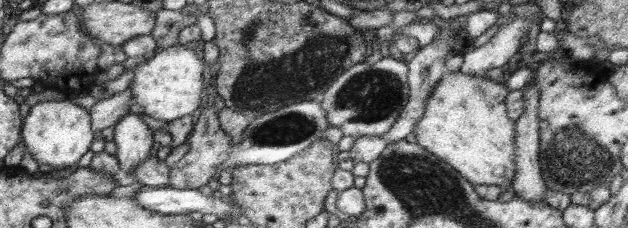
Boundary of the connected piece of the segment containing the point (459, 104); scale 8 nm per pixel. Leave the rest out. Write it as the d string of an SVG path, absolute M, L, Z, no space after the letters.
M461 70L447 71L445 77L437 83L437 87L433 87L431 96L425 105L425 113L421 116L417 127L413 129L417 144L445 161L474 186L495 184L506 189L507 186L513 184L513 179L517 175L517 166L514 165L515 155L517 155L517 125L507 114L506 96L508 92L505 83L497 83L488 76L469 75Z

